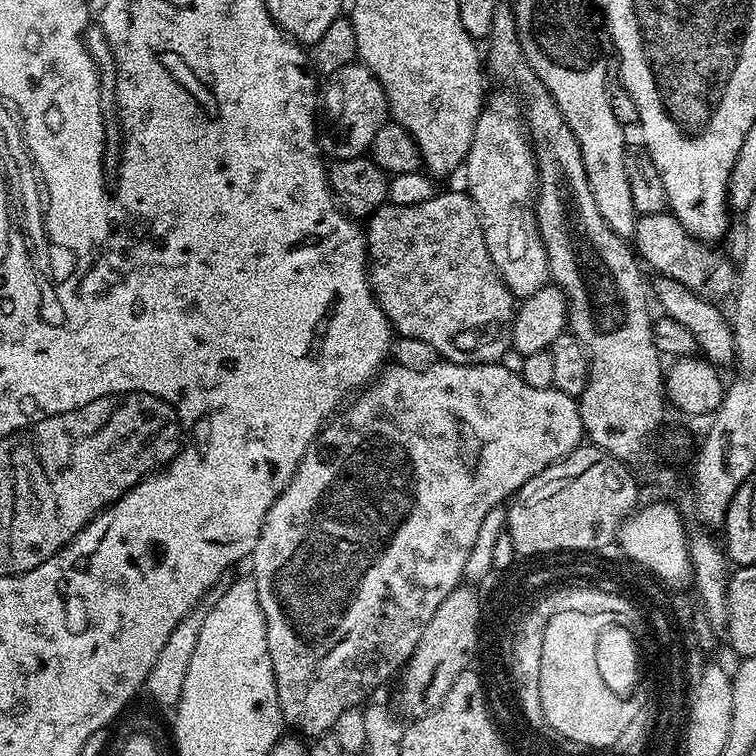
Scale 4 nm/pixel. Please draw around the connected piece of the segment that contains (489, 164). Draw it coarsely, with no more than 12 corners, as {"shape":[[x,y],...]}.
{"shape":[[485,107],[462,167],[513,297],[550,277],[521,121]]}

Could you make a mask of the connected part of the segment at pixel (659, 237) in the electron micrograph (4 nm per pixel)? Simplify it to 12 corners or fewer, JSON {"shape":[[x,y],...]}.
{"shape":[[671,214],[636,221],[634,248],[653,273],[711,302],[738,272],[708,256]]}

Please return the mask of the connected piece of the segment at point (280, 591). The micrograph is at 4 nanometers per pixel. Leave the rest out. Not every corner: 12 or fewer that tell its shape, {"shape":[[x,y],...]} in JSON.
{"shape":[[395,362],[250,557],[280,713],[414,654],[486,514],[581,447],[504,362]]}

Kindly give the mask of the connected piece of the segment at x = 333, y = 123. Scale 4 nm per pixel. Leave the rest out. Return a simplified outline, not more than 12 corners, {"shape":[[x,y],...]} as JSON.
{"shape":[[364,64],[327,73],[318,139],[329,161],[371,149],[388,99]]}

